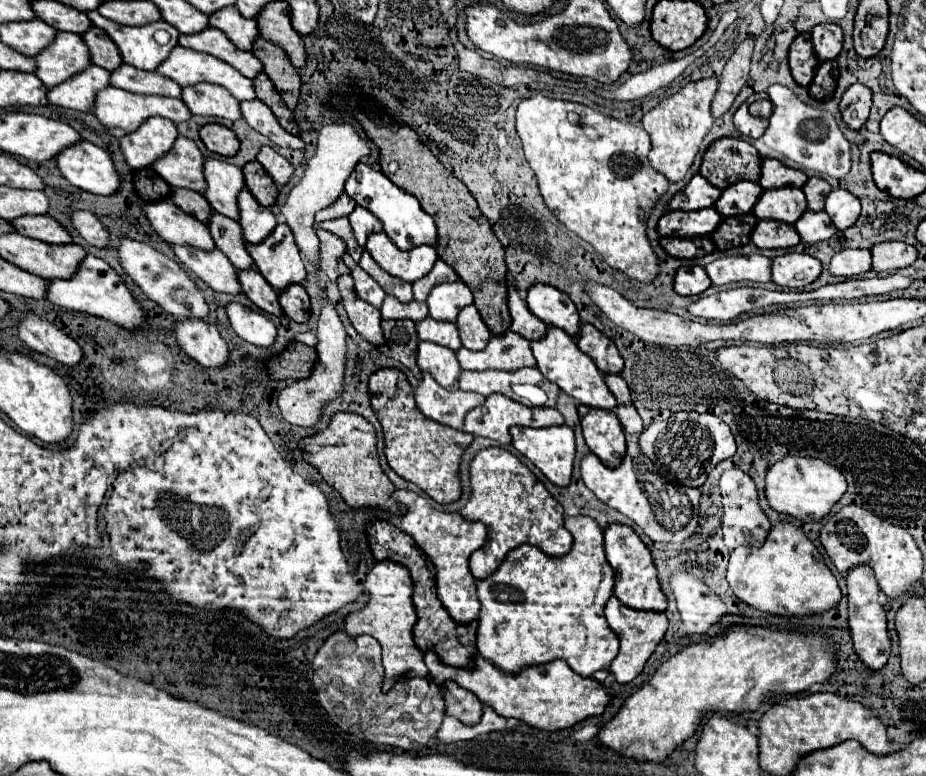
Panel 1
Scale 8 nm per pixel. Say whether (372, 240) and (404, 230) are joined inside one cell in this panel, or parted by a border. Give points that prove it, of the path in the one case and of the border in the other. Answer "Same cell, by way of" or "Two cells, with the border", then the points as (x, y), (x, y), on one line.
Two cells, with the border (384, 230), (399, 249), (409, 250), (426, 244), (435, 247)

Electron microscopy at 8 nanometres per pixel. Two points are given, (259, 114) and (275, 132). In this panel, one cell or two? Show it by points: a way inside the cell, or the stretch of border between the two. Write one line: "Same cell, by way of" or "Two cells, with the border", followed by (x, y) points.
Same cell, by way of (270, 121)

